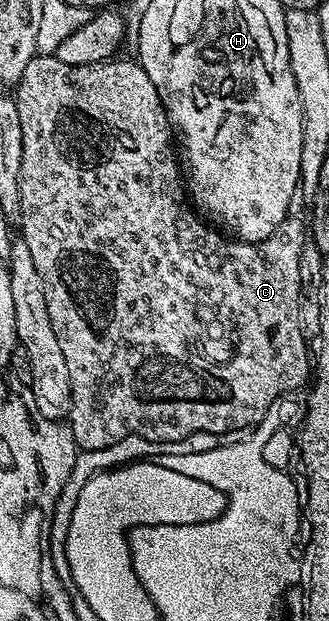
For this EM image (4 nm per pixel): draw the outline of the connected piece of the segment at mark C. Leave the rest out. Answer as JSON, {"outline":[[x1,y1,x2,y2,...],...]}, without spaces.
{"outline":[[36,54,16,82,18,131,22,134,18,178,18,215,22,219,20,237,31,250,36,273,40,273,44,281,48,321,52,321,56,341,60,341,64,361,68,364,68,381,72,393,68,422,72,437,84,451,104,449,117,439,129,435,144,437,148,441,180,441,201,431,226,437,229,431,242,431,245,427,260,422,281,395,286,395,289,391,301,392,312,375,312,355,308,350,308,340,302,335,301,317,295,308,300,287,298,280,301,251,308,243,301,218,287,217,276,229,276,233,259,243,221,239,212,228,205,227,188,206,184,171,176,154,176,135,160,101,156,85,152,85,141,63,133,58,122,58,115,57,105,63,92,65,68,65,60,61,57,54]]}

